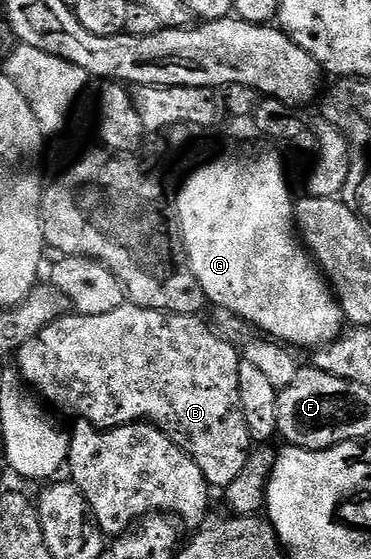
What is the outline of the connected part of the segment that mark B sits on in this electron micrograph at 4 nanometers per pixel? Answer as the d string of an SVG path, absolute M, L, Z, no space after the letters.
M133 304L116 308L116 312L104 312L104 316L84 316L83 314L70 312L67 313L66 317L56 319L51 326L44 328L44 332L40 332L32 340L28 340L28 344L20 347L16 355L16 361L18 361L16 369L21 375L23 383L35 395L45 399L59 415L67 414L68 417L74 418L73 420L78 422L90 422L100 430L114 430L117 426L129 426L131 422L157 426L162 433L168 435L197 464L200 472L204 472L206 483L211 488L218 488L218 486L219 488L225 488L232 484L232 480L236 480L236 476L240 476L240 472L244 469L244 464L248 460L252 449L250 434L247 432L244 412L238 395L240 350L239 347L238 350L234 347L235 343L233 341L223 338L221 334L211 329L207 323L206 327L201 322L202 320L201 317L192 314L165 314L162 310L149 310Z

